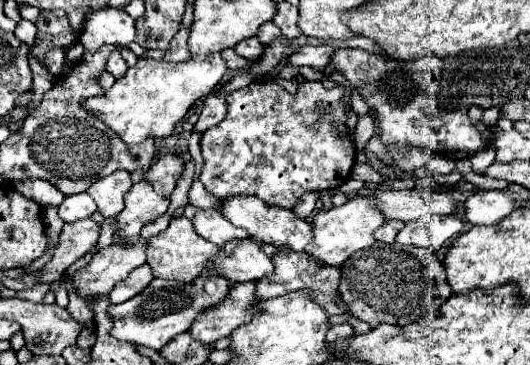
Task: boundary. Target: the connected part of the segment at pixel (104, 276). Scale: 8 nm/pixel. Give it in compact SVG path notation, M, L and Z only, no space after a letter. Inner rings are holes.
M145 243L135 245L111 245L101 249L83 269L79 269L73 277L73 285L81 297L111 293L111 289L127 279L127 275L145 265Z

